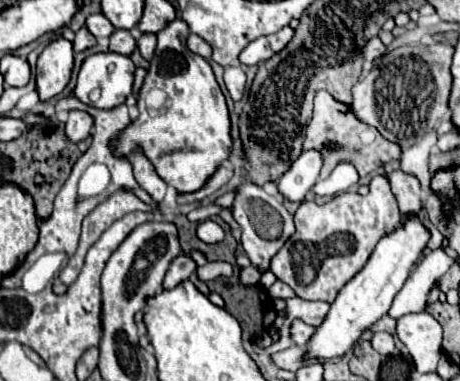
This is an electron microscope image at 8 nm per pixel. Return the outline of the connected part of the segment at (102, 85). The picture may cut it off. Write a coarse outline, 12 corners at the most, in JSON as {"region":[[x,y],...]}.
{"region":[[120,53],[90,55],[76,97],[112,109],[132,93],[136,65]]}

